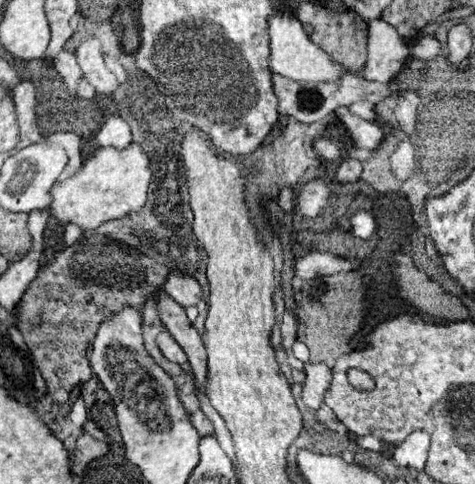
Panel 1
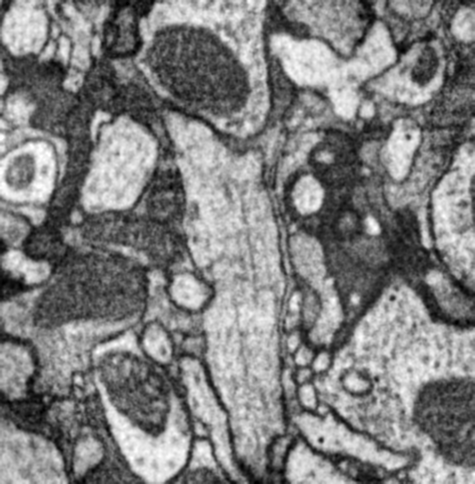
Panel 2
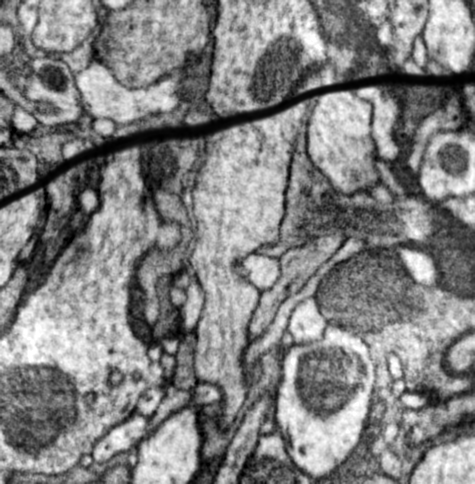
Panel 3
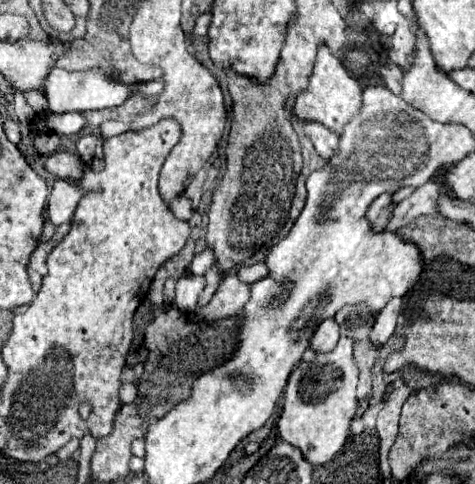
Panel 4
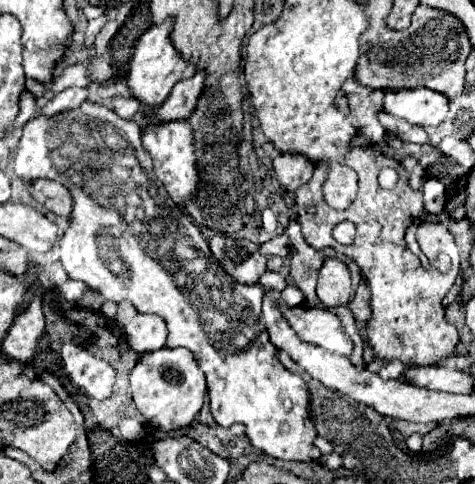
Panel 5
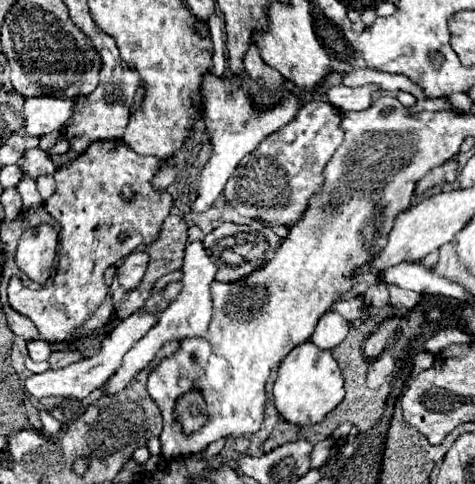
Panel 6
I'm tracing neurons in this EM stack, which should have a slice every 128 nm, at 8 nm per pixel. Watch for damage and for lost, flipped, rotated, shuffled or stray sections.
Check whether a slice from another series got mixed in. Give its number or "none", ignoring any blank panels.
none

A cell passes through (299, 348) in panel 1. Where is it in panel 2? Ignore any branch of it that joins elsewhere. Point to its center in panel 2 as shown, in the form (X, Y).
(295, 337)

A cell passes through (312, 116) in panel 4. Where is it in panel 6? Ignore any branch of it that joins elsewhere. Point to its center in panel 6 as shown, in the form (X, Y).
(290, 46)

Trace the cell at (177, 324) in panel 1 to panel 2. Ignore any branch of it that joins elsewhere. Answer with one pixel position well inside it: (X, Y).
(204, 407)

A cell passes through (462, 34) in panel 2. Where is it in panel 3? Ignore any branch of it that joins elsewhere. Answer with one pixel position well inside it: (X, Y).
(1, 43)

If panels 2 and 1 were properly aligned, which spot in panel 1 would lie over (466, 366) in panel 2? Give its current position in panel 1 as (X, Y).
(464, 363)

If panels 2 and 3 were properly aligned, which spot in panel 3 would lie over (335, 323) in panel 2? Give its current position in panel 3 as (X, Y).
(139, 316)

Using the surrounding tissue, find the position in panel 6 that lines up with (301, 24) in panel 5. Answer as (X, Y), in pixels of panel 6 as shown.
(169, 16)

